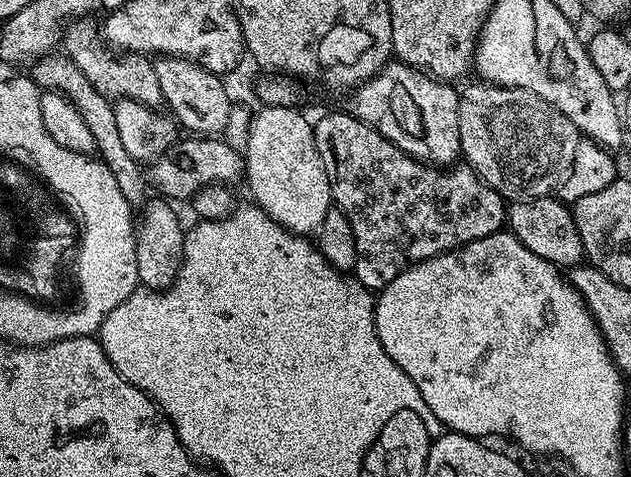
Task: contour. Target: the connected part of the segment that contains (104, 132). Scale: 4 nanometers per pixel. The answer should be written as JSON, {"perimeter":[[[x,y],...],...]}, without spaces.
{"perimeter":[[[56,56],[41,57],[35,62],[30,69],[32,80],[40,86],[41,90],[61,93],[63,97],[74,103],[74,107],[78,107],[78,111],[82,111],[82,119],[86,119],[86,127],[90,127],[90,135],[94,135],[99,160],[112,172],[114,179],[118,179],[118,187],[122,187],[122,195],[126,195],[126,203],[133,207],[143,206],[149,196],[147,193],[150,193],[150,185],[141,162],[130,159],[130,155],[126,155],[126,147],[122,147],[122,138],[118,135],[118,123],[114,123],[113,102],[103,97],[94,87],[94,83],[90,83],[86,75],[82,75],[82,71],[74,64],[71,57]]]}

